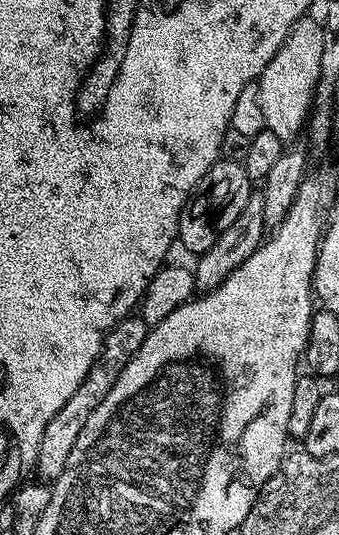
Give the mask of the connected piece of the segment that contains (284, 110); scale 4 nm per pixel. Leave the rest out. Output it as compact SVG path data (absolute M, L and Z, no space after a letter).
M304 16L297 20L297 24L293 29L291 29L288 34L286 40L281 44L281 48L277 48L277 52L273 56L273 60L269 60L269 64L265 64L265 68L263 71L259 73L257 79L257 85L259 87L259 95L261 96L261 112L265 112L265 124L267 125L267 129L272 130L273 132L277 132L277 136L284 144L290 143L292 140L290 138L300 137L301 131L304 129L305 123L309 117L309 111L311 109L311 103L315 97L315 85L319 83L319 65L321 64L321 52L323 51L323 28L320 22L320 19L317 17L311 18L312 16Z

